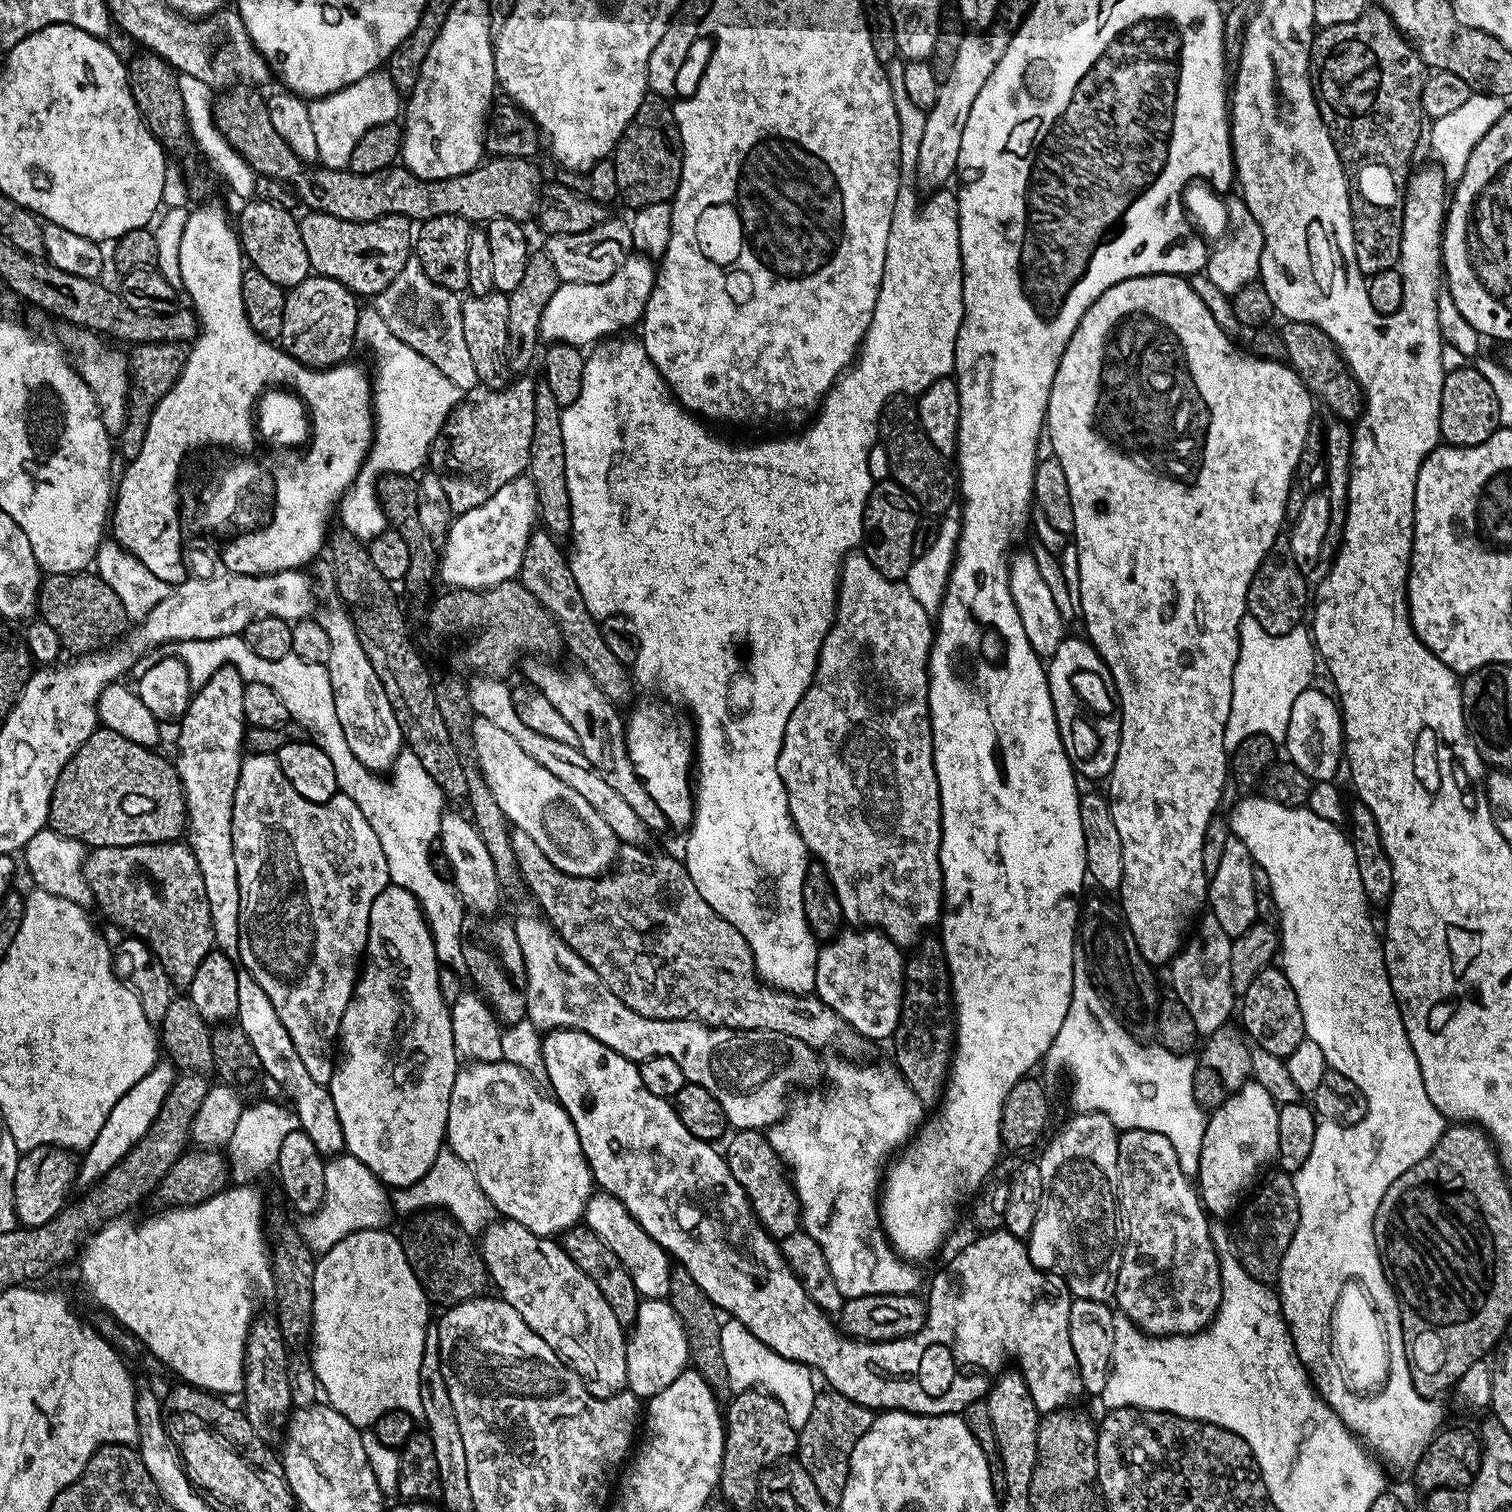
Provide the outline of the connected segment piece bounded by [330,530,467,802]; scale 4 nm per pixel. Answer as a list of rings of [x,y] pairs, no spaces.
[[[335,532],[330,536],[330,548],[332,544],[336,592],[349,604],[347,607],[362,642],[362,650],[366,650],[366,658],[370,658],[370,666],[374,666],[374,674],[378,674],[378,682],[382,682],[386,698],[390,698],[390,706],[394,710],[394,718],[398,718],[407,751],[416,755],[418,762],[426,769],[426,774],[430,774],[430,778],[438,782],[449,801],[463,801],[467,794],[465,773],[461,769],[453,743],[450,742],[449,731],[438,712],[434,678],[432,682],[432,676],[428,673],[420,652],[412,642],[412,632],[408,629],[399,606],[388,593],[390,582],[382,578],[382,574],[378,574],[374,562],[370,562],[367,547],[361,541],[349,532]]]

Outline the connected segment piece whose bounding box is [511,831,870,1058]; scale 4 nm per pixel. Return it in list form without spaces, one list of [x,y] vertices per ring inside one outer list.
[[[513,831],[511,838],[520,873],[524,876],[532,896],[535,897],[538,904],[544,907],[545,913],[543,912],[543,915],[547,917],[559,936],[592,967],[594,974],[598,974],[598,978],[602,978],[604,985],[630,1010],[634,1010],[651,1020],[699,1020],[701,1024],[708,1024],[712,1028],[731,1028],[741,1032],[777,1032],[783,1036],[798,1038],[802,1042],[806,1042],[806,1046],[817,1050],[823,1050],[823,1048],[828,1048],[832,1044],[833,1050],[836,1051],[833,1053],[844,1058],[860,1058],[856,1056],[867,1054],[868,1048],[870,1048],[869,1041],[857,1034],[833,1008],[823,1004],[819,996],[815,994],[799,996],[793,992],[784,992],[782,989],[774,988],[761,980],[746,938],[742,938],[739,930],[734,926],[730,926],[730,922],[723,920],[712,909],[710,902],[706,902],[706,898],[702,898],[702,894],[698,894],[698,886],[694,886],[694,878],[690,878],[683,859],[676,857],[675,860],[672,856],[651,856],[648,852],[640,852],[644,850],[628,850],[625,856],[623,853],[619,857],[614,870],[599,878],[595,876],[567,876],[562,874],[562,870],[558,870],[552,865],[550,860],[542,854],[542,850],[538,850],[538,846],[534,846],[534,838],[530,838],[530,834]]]

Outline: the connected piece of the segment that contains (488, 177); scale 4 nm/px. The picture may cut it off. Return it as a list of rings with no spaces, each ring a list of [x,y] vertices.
[[[247,86],[221,91],[212,108],[216,129],[244,159],[245,165],[251,171],[253,168],[256,176],[274,178],[291,188],[297,201],[305,204],[308,212],[330,214],[334,218],[359,224],[383,216],[404,216],[413,222],[439,216],[461,216],[469,222],[487,222],[498,218],[528,222],[536,215],[542,179],[531,159],[496,156],[492,160],[485,159],[466,174],[445,180],[423,180],[403,166],[383,168],[374,174],[354,174],[343,168],[312,167],[309,161],[298,158],[298,154],[286,146],[282,134],[274,130],[267,99],[263,95],[260,97],[260,94]]]

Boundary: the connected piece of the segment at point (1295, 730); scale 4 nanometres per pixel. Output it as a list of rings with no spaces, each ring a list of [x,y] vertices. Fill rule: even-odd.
[[[1316,686],[1302,690],[1302,694],[1294,698],[1294,706],[1290,706],[1289,725],[1286,726],[1285,738],[1282,741],[1283,751],[1284,748],[1288,751],[1287,759],[1313,782],[1335,781],[1336,771],[1342,768],[1344,722],[1337,701],[1329,696],[1319,692]]]

